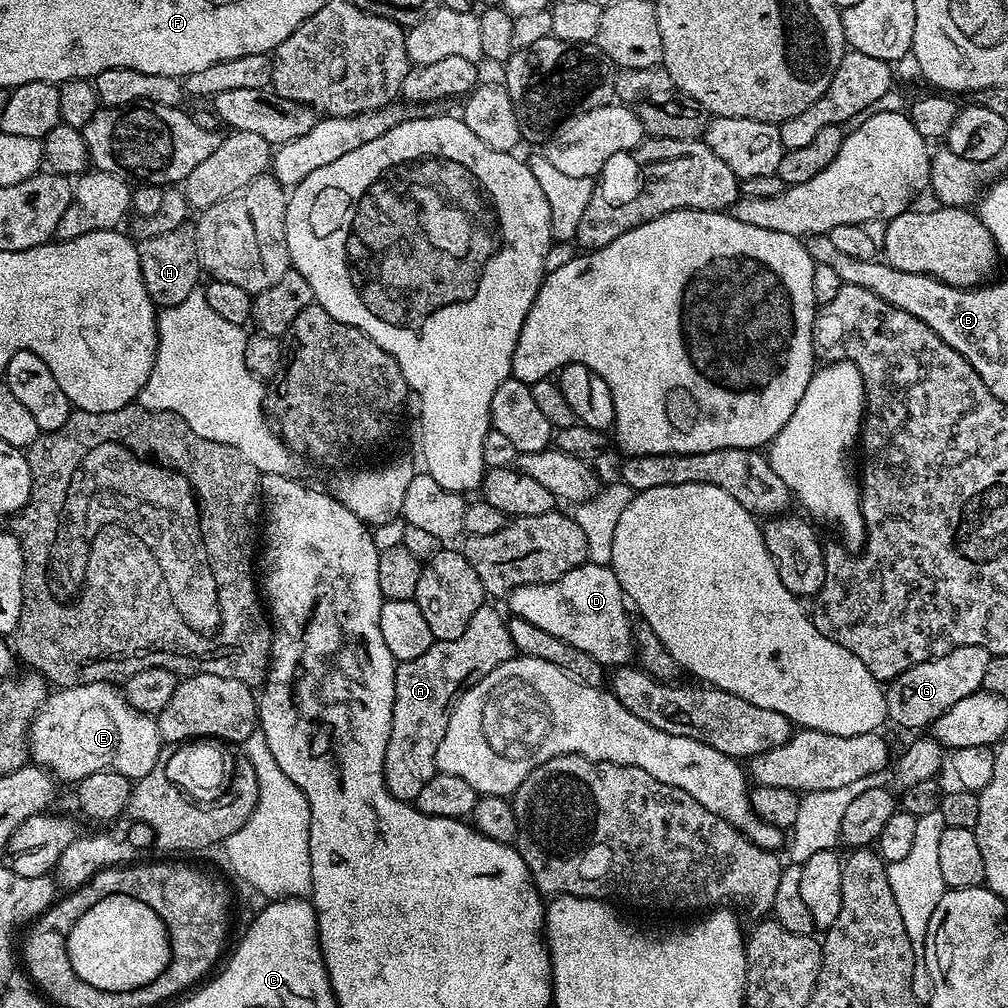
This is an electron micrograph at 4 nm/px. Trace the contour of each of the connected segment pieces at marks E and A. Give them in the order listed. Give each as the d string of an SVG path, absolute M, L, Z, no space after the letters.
M111 683L83 684L53 691L28 728L31 763L47 768L57 781L79 782L90 774L117 772L138 781L161 763L162 741L155 719L134 710Z
M491 606L474 610L470 626L466 626L461 636L435 641L422 658L397 663L390 742L386 746L384 759L384 785L394 798L409 802L418 798L422 786L426 786L426 782L430 782L430 778L437 773L438 742L442 742L442 734L446 734L446 722L457 698L471 684L486 678L490 670L517 655L508 620L501 612Z

